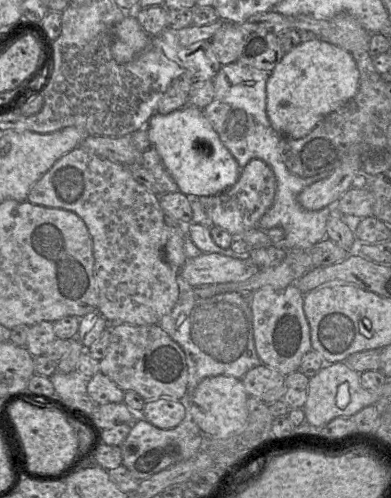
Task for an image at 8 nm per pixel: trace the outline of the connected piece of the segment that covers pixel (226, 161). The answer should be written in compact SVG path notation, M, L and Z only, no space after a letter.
M186 105L169 114L155 113L146 127L150 144L156 150L163 166L177 184L177 191L188 197L212 196L230 188L238 180L242 168L221 142L219 135L206 119L202 110Z

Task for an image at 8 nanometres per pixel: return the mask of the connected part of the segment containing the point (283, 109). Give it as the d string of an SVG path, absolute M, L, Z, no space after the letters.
M306 38L285 53L269 72L266 112L272 127L283 137L299 139L328 114L349 102L359 88L360 73L352 55L320 38Z

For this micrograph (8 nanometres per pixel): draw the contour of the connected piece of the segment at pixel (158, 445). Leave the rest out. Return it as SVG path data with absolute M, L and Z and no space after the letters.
M185 417L178 426L172 429L157 428L144 418L140 418L132 424L129 435L119 446L122 452L122 465L137 480L148 479L162 470L191 458L200 451L203 434L190 417Z

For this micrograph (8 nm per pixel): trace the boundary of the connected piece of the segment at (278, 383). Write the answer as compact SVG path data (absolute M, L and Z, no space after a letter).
M263 364L249 370L241 381L249 396L255 396L266 404L281 400L286 392L285 376Z

